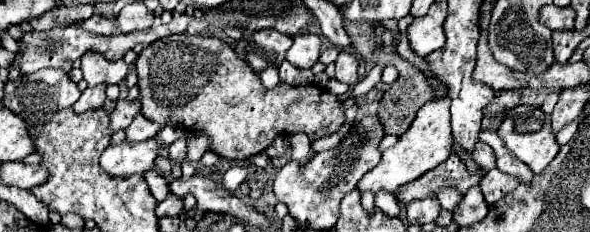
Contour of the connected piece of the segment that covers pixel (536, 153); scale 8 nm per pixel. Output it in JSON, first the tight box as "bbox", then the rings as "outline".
{"bbox":[498,109,558,173],"outline":[[[542,109],[506,117],[498,127],[506,149],[510,149],[532,173],[542,173],[558,153],[558,143],[550,131],[550,117]]]}

